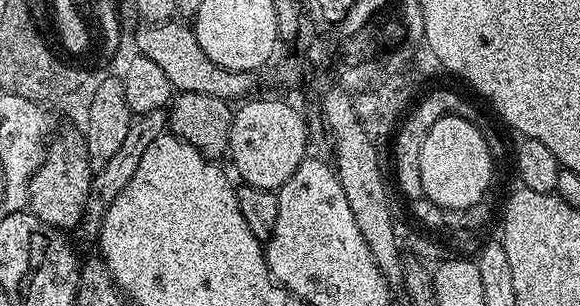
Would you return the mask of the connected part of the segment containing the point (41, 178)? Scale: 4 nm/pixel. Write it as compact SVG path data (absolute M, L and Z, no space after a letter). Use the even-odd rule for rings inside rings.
M68 132L56 135L57 142L48 145L41 167L29 181L28 209L39 220L57 227L62 232L69 232L72 226L82 224L85 205L89 194L89 185L95 171L89 167L85 140Z

